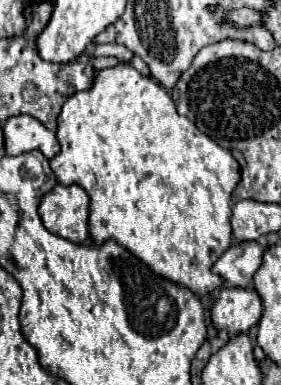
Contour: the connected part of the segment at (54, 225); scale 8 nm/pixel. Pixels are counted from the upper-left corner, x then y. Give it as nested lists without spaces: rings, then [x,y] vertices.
[[[56,184],[54,190],[42,198],[38,212],[46,230],[52,234],[78,244],[88,240],[90,196],[78,184]]]

